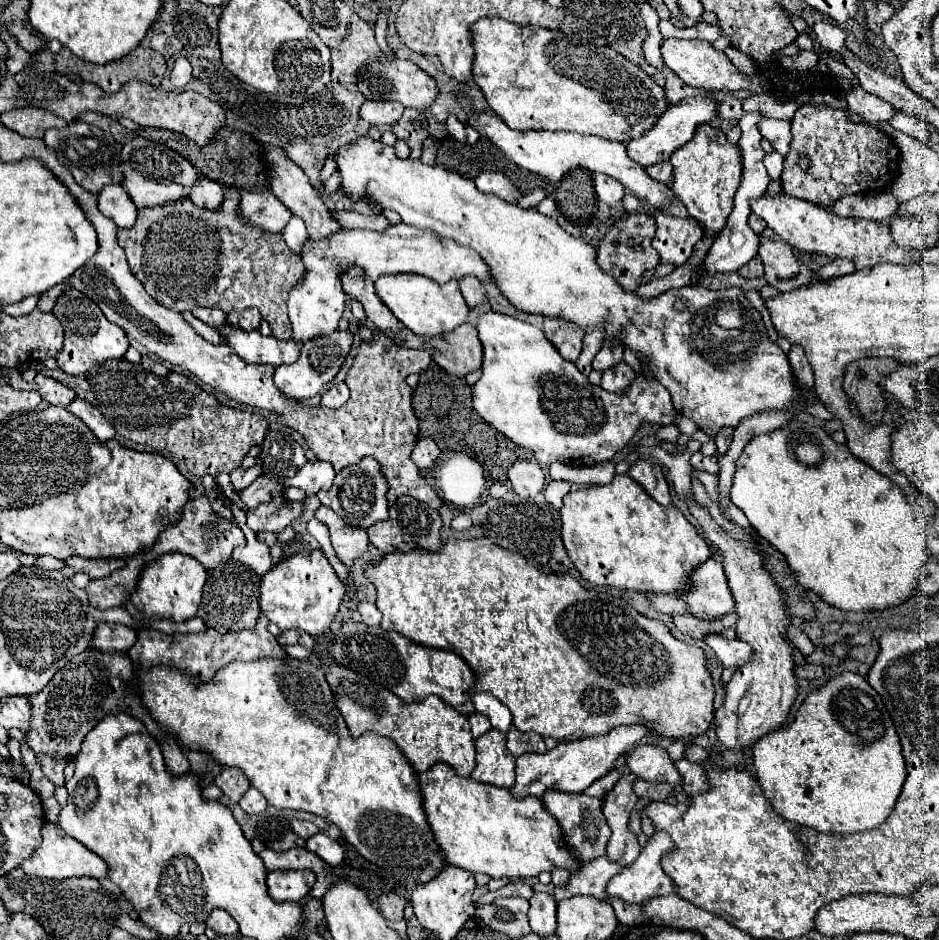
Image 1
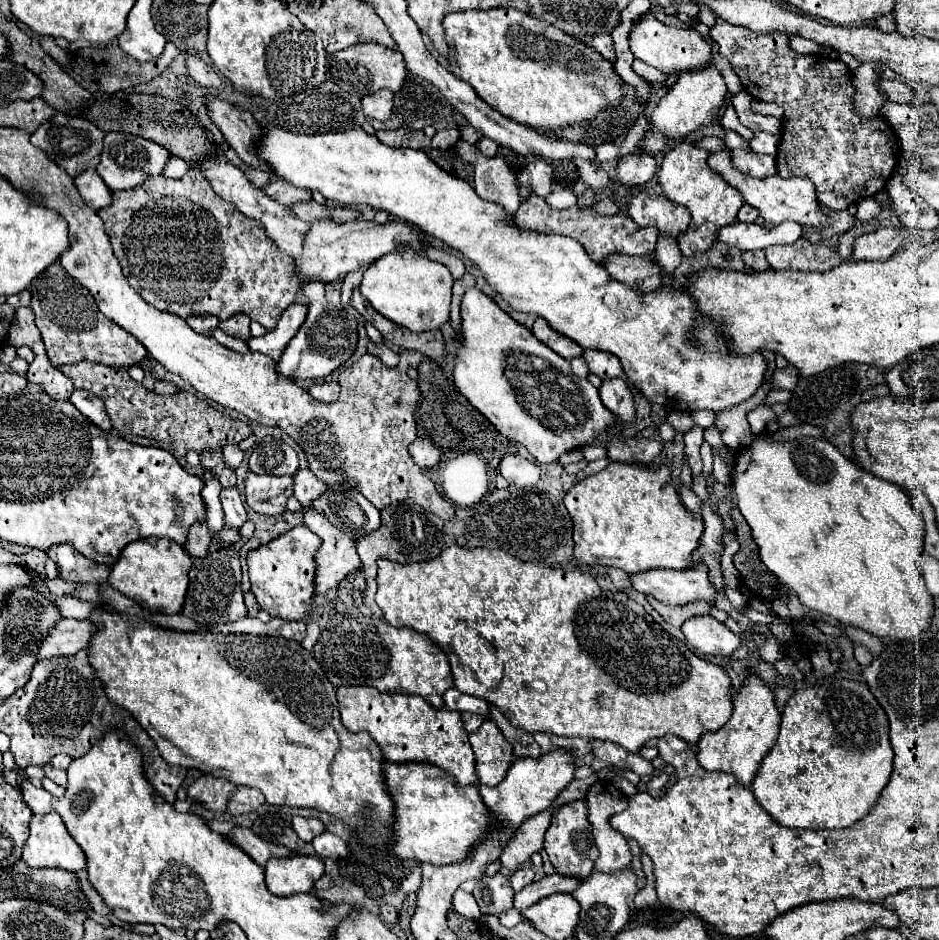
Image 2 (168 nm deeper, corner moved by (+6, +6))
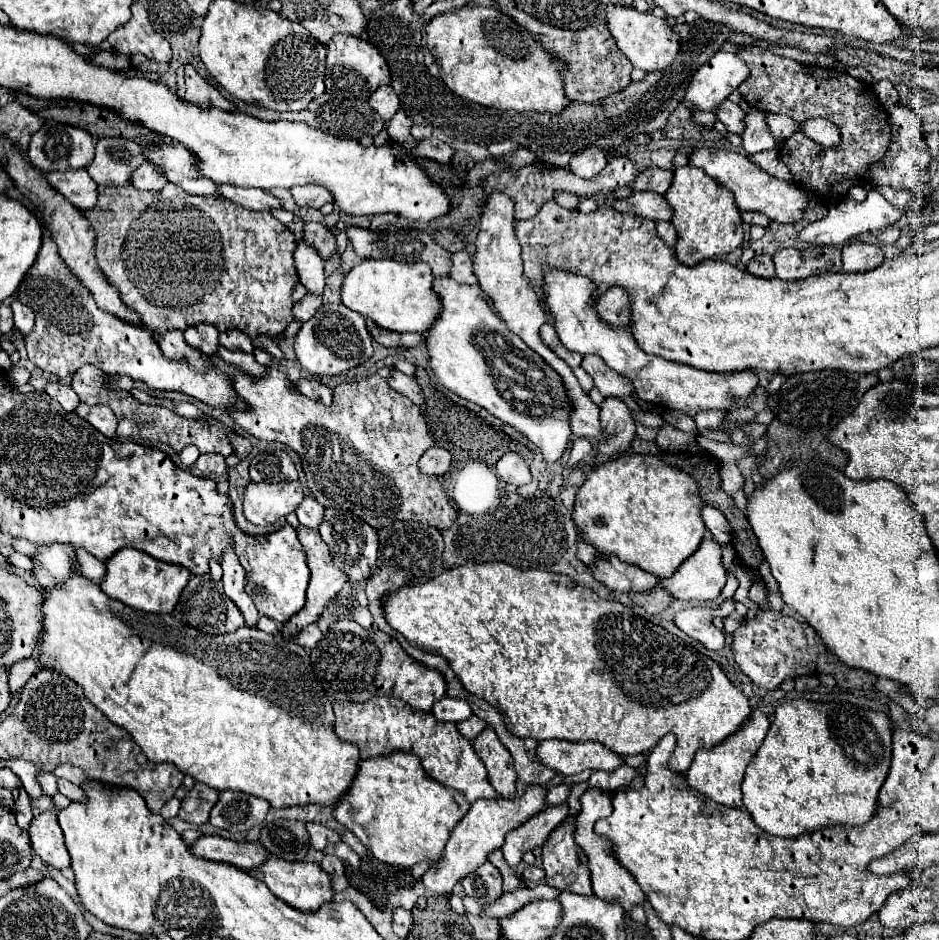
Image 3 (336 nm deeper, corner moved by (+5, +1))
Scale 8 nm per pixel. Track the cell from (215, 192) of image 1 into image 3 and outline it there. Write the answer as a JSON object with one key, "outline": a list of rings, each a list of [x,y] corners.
{"outline":[[[146,162],[132,174],[132,180],[130,180],[130,186],[140,190],[150,190],[150,192],[158,192],[164,184],[166,184],[166,178],[158,176],[158,172],[152,170],[152,166]]]}

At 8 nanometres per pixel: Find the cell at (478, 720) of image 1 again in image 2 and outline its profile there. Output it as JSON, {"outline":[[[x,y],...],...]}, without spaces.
{"outline":[[[463,713],[463,723],[465,723],[467,733],[473,733],[475,729],[479,729],[483,721],[485,721],[485,717],[483,717],[483,715],[471,715],[471,713]]]}

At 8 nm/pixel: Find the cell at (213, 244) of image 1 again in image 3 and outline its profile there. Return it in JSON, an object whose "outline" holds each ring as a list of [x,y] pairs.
{"outline":[[[166,184],[160,192],[142,192],[136,190],[132,186],[98,186],[98,202],[92,210],[82,210],[82,216],[88,218],[88,222],[94,226],[96,232],[96,262],[98,268],[102,268],[102,274],[106,280],[110,280],[110,284],[118,290],[122,302],[126,306],[130,306],[142,320],[142,324],[154,332],[168,332],[168,330],[186,330],[188,326],[200,324],[200,322],[208,322],[214,324],[220,332],[224,330],[242,330],[244,334],[248,334],[252,340],[260,334],[266,336],[276,336],[282,334],[284,328],[294,320],[292,314],[292,290],[298,284],[298,274],[296,274],[296,264],[294,264],[294,248],[296,248],[296,238],[294,234],[280,224],[270,212],[256,212],[244,206],[238,206],[230,200],[224,198],[202,198],[202,196],[194,196],[194,194],[186,194],[182,188]]]}

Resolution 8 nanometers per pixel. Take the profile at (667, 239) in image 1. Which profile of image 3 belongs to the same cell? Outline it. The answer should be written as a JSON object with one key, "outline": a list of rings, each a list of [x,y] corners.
{"outline":[[[632,190],[632,194],[626,200],[614,200],[612,208],[618,212],[634,212],[650,220],[670,220],[672,218],[672,210],[666,204],[664,196],[654,194],[654,192]]]}

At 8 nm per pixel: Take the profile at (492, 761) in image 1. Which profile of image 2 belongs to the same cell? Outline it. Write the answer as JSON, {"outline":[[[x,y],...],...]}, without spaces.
{"outline":[[[487,719],[481,729],[469,735],[469,743],[475,753],[475,771],[477,771],[477,783],[483,785],[497,785],[509,765],[513,763],[513,749],[509,741],[505,741],[503,733],[497,729],[497,725]]]}

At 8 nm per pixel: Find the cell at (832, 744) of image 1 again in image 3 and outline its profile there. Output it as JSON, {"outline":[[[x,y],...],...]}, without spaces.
{"outline":[[[784,702],[776,708],[770,730],[746,768],[742,782],[744,806],[764,832],[776,834],[780,838],[794,838],[832,824],[858,826],[864,820],[868,822],[878,810],[878,792],[888,776],[890,758],[892,722],[886,714],[836,702]]]}

